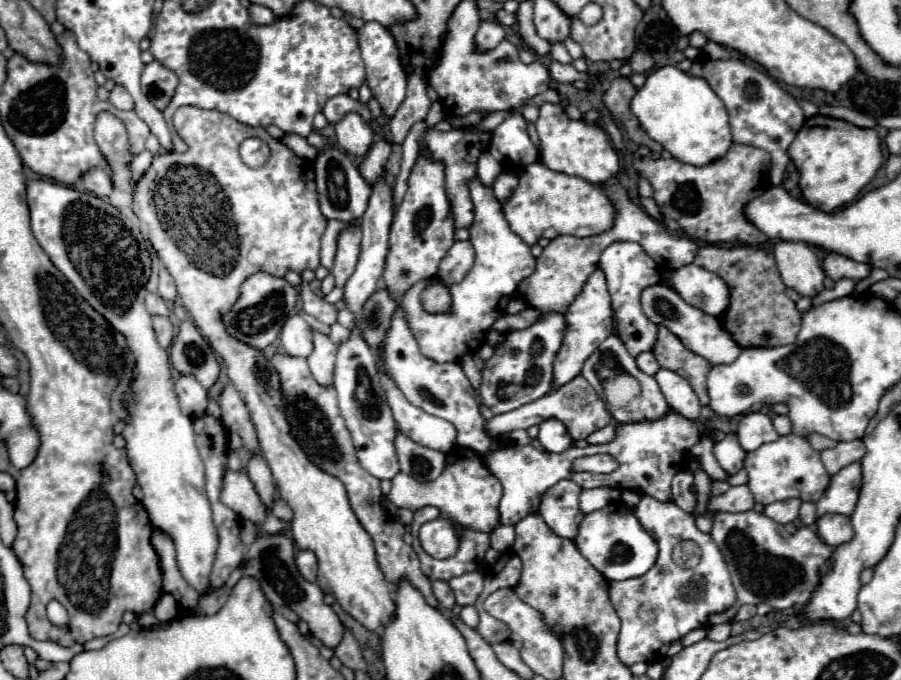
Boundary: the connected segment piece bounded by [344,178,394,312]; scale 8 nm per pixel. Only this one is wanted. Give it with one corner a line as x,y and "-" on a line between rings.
380,178
374,186
372,186
372,196
368,202
368,210
364,212
364,216
360,218
360,228
362,228
362,252
360,252
360,260
358,266
354,270
354,274
350,276
350,280
344,286
344,300
348,302
348,308
352,312
360,312
362,304
370,298
370,294
384,286
382,282
382,272
384,272
384,264
386,264
386,254
388,254
388,234
390,234
390,224
394,218
394,202
392,202
392,190
386,186
384,178

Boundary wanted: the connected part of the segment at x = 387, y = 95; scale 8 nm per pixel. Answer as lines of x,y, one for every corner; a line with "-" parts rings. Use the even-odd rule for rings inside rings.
366,22
358,30
358,42
360,42
362,60
366,66
366,84
370,86
372,96
380,102
384,114
392,116
398,110
398,106
402,104
404,94
406,94
406,84
408,84
408,76
406,76
406,70
400,62
396,40
386,26
382,26
378,22

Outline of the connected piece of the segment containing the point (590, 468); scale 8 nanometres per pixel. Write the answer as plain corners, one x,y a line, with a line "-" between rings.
598,454
598,456
584,456
584,458
578,458
572,466
572,470
580,472
580,470
586,470
586,472
602,472
602,474
608,474
612,470
616,470
618,464
612,456
608,454

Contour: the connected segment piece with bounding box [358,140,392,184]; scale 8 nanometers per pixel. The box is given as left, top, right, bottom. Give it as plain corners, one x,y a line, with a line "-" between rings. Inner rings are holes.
378,140
372,144
370,152
366,154
364,162
358,166
358,172
362,174
362,178
368,182
368,184
374,184
382,174
384,174
384,166
386,166
386,160
390,156
390,144
386,140

